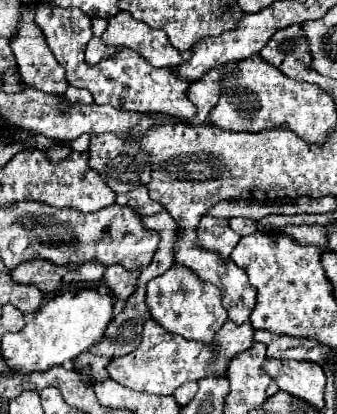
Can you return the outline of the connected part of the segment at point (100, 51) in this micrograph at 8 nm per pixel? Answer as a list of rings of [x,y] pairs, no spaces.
[[[94,37],[88,43],[88,49],[86,49],[86,63],[94,65],[94,63],[98,63],[98,61],[102,61],[102,59],[106,59],[106,57],[110,57],[110,55],[122,51],[122,49],[124,47],[106,47],[104,43],[100,43],[98,37]]]

